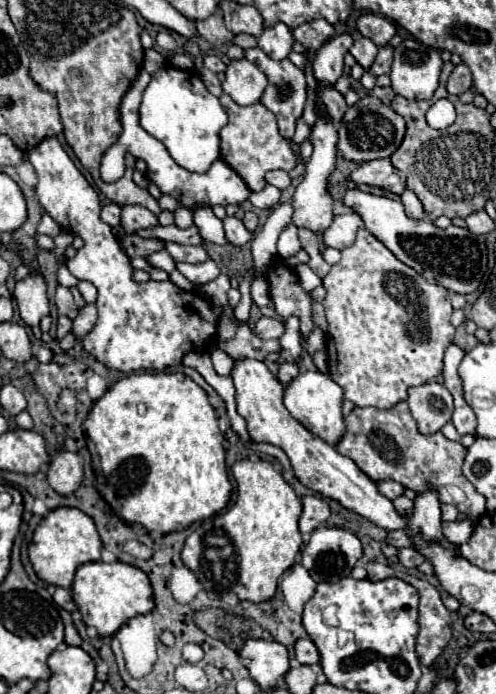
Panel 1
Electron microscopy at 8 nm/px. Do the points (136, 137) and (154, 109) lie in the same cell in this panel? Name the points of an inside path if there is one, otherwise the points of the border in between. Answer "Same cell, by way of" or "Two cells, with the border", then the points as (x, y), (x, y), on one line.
Two cells, with the border (151, 76), (150, 83), (144, 90), (138, 110), (139, 125), (151, 137), (159, 140), (166, 147), (168, 154), (174, 159), (174, 162), (182, 168)

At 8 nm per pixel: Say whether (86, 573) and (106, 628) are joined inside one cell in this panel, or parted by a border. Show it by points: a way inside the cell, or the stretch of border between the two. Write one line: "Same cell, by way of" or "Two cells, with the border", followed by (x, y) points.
Same cell, by way of (110, 618)

